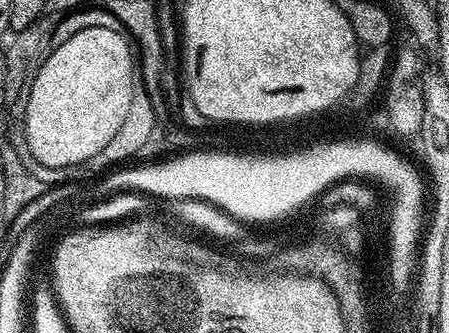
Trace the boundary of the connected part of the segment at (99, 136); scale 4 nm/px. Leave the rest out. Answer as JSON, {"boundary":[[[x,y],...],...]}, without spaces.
{"boundary":[[[88,27],[84,31],[76,31],[76,35],[55,45],[44,67],[40,67],[28,95],[24,120],[26,145],[31,153],[29,156],[44,167],[68,167],[78,165],[80,159],[94,153],[96,146],[108,147],[111,131],[121,126],[122,116],[128,112],[128,65],[134,59],[135,54],[127,34],[108,27]]]}

